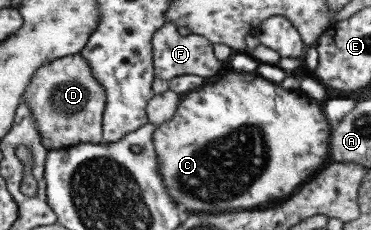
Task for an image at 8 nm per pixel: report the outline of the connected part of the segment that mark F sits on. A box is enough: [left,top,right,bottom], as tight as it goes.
[151,21,221,82]

